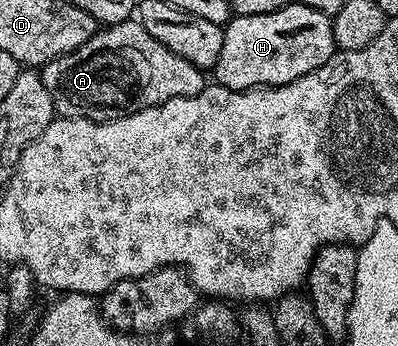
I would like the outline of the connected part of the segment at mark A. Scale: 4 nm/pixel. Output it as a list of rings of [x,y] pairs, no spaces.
[[[135,18],[100,27],[93,38],[77,50],[42,65],[41,75],[45,90],[49,90],[53,98],[56,113],[60,117],[76,120],[116,120],[146,108],[158,108],[173,98],[201,94],[205,87],[204,69],[193,66],[193,62],[185,62],[185,58],[173,54],[173,50],[161,46],[161,42],[157,42],[157,38],[153,38],[153,34],[149,34],[149,30],[145,30],[145,26]]]

